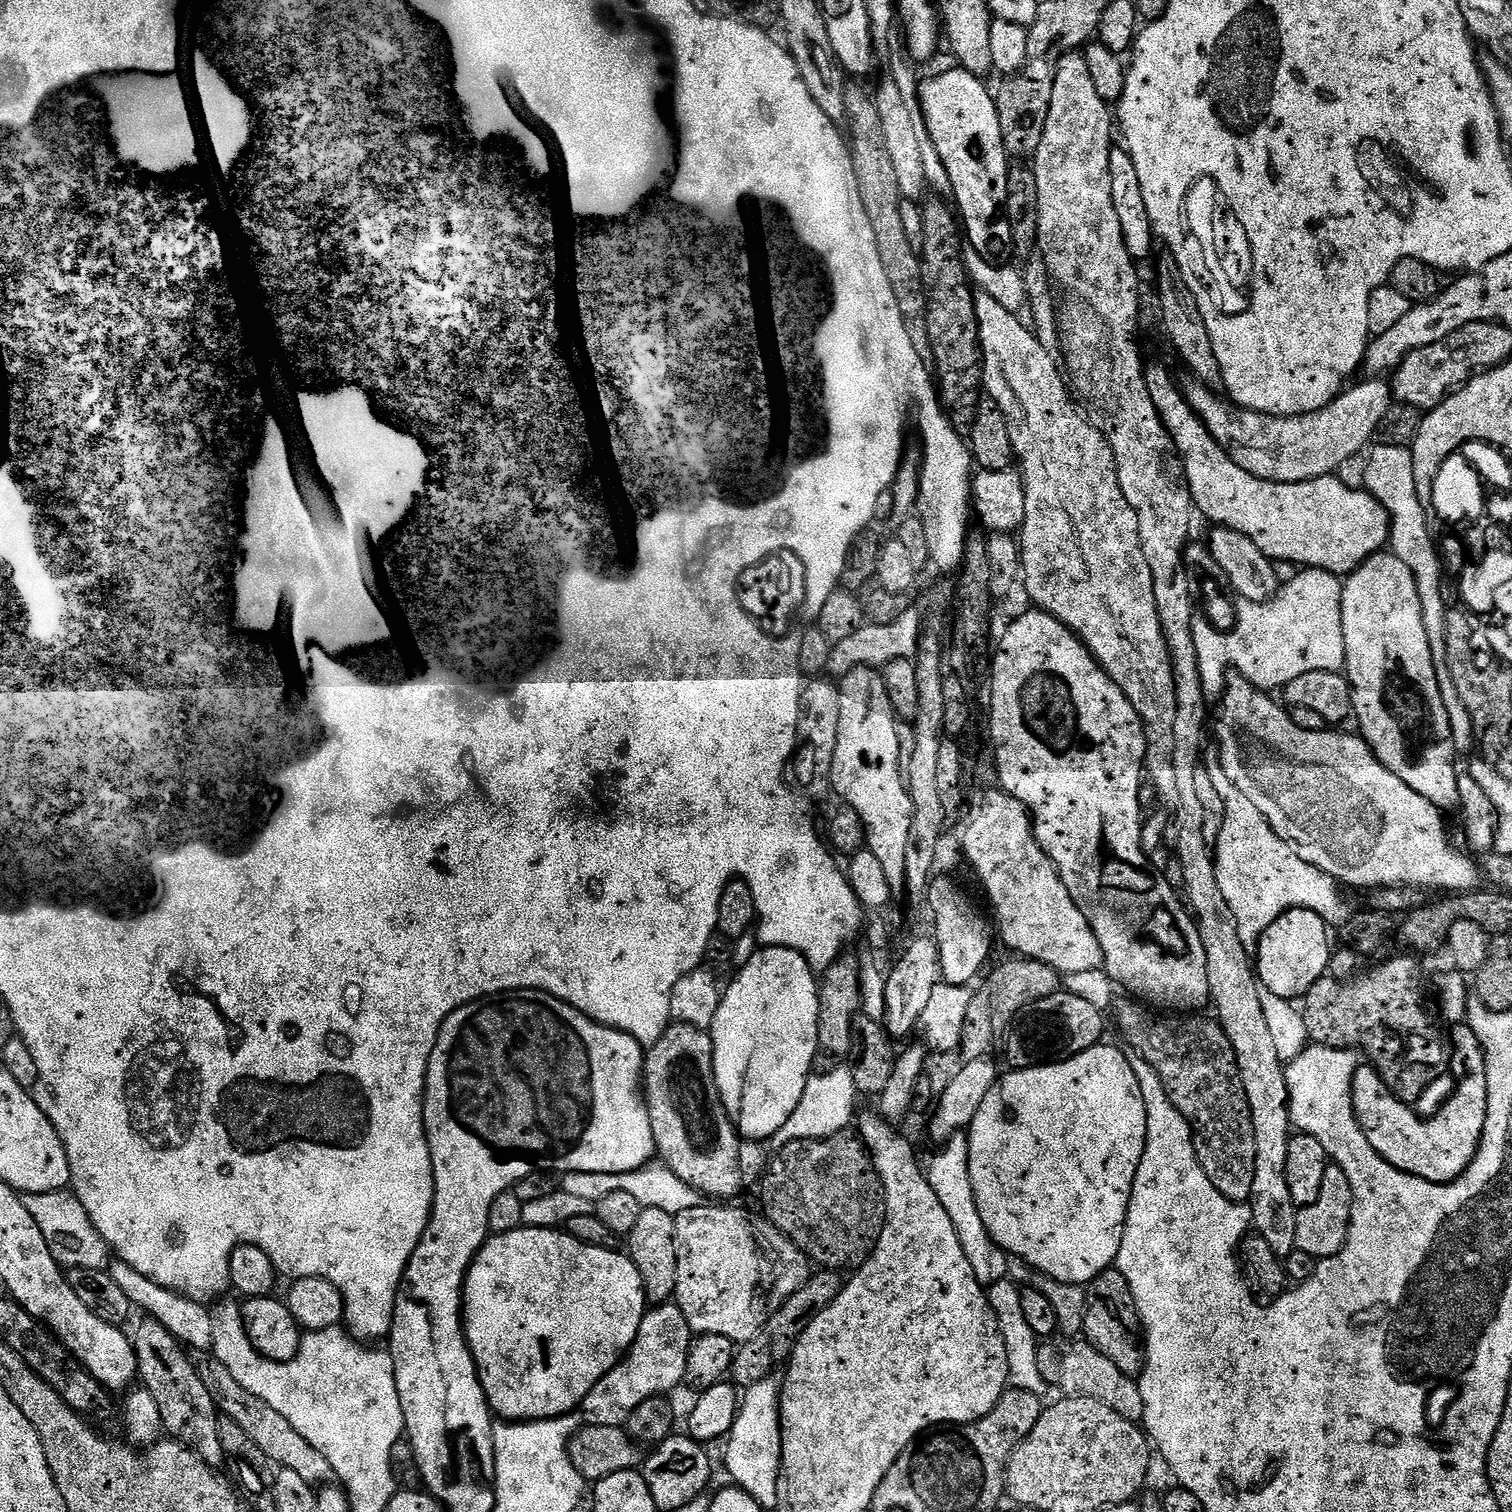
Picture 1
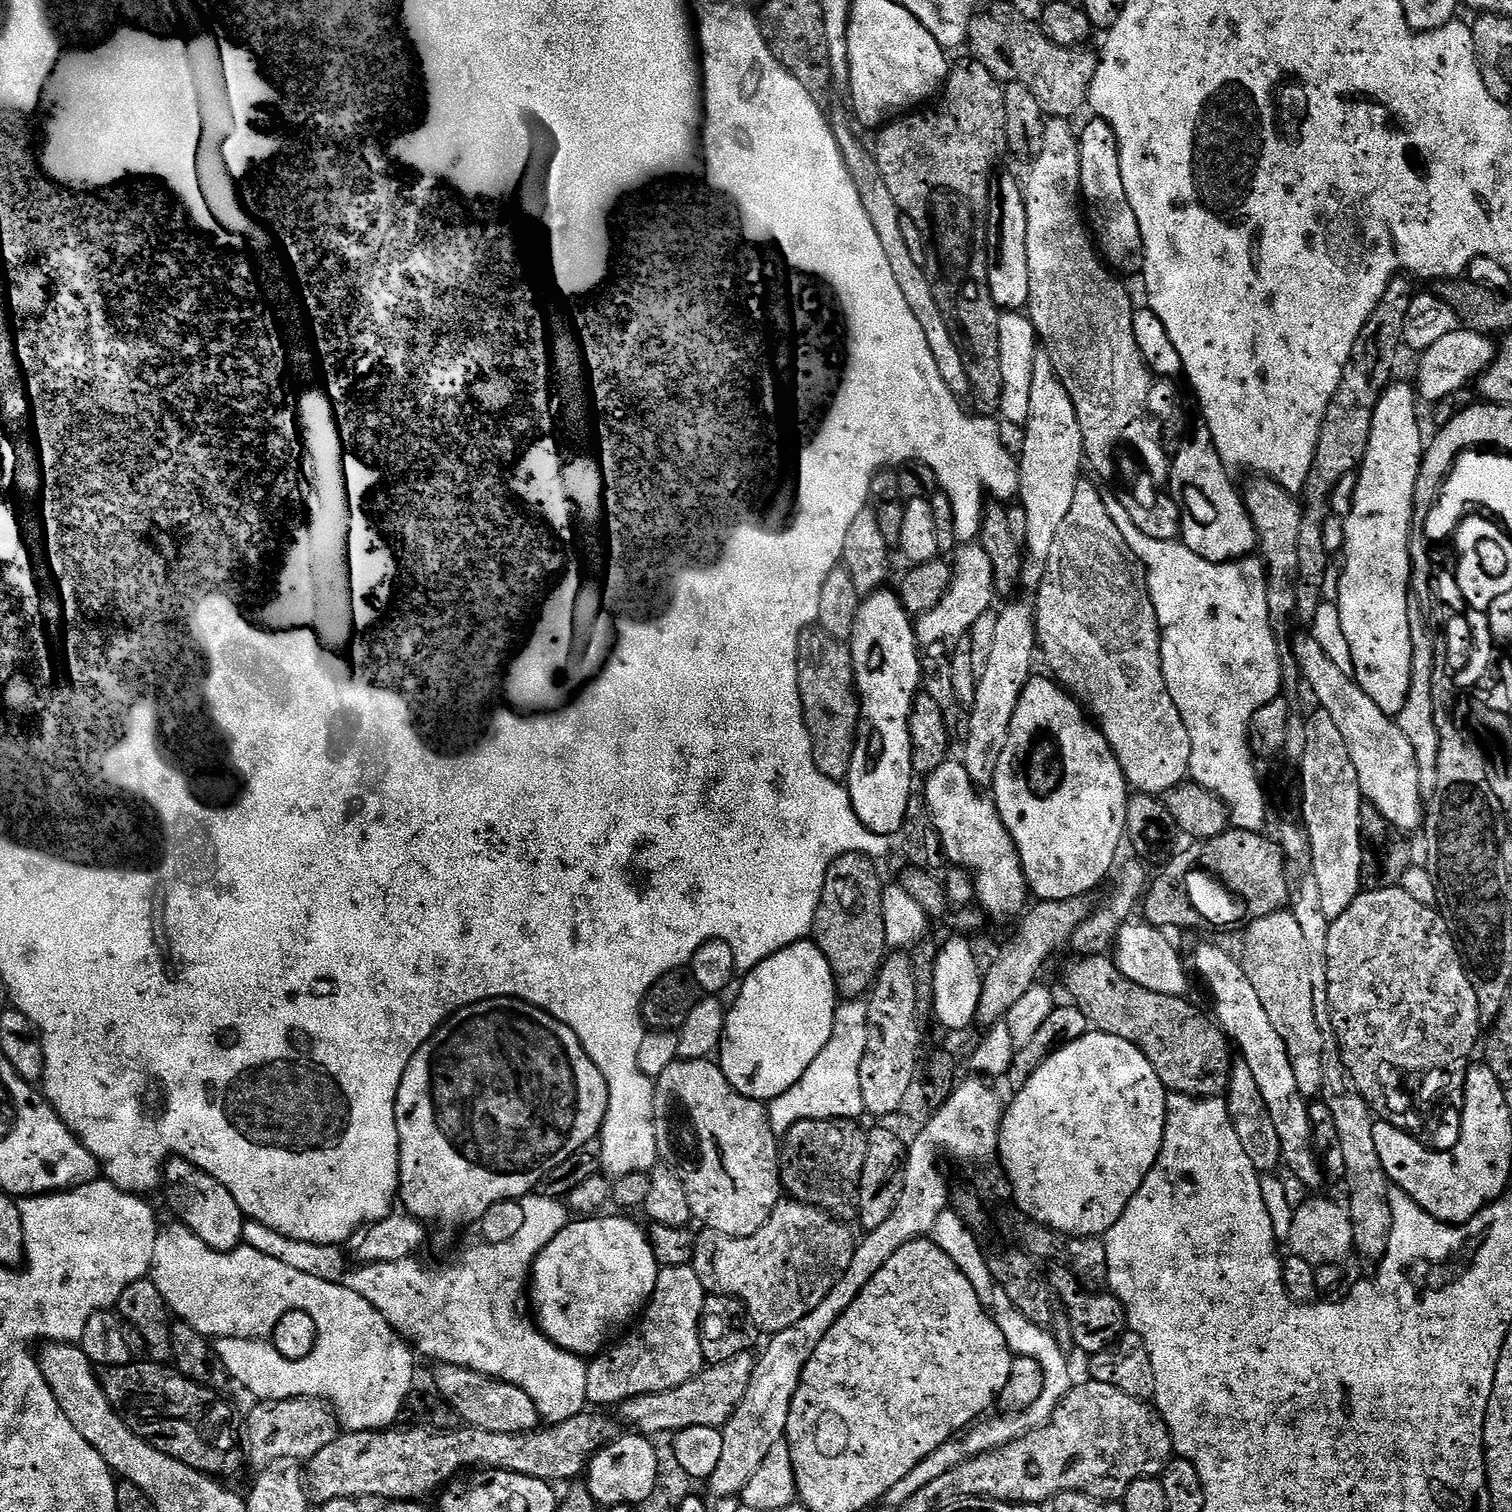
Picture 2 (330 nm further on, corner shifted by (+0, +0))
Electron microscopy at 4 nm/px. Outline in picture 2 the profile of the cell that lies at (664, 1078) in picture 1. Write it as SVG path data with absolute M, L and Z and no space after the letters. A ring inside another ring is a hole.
M677 1058L666 1070L662 1070L660 1076L655 1077L656 1097L654 1098L654 1119L656 1120L656 1151L659 1159L667 1167L674 1169L678 1178L686 1186L686 1194L690 1198L692 1215L697 1221L704 1223L703 1227L710 1232L726 1234L727 1236L749 1236L762 1228L770 1218L772 1209L780 1203L782 1199L782 1185L780 1183L780 1150L778 1143L778 1133L772 1129L771 1122L768 1121L768 1108L759 1100L746 1098L726 1078L726 1074L720 1069L719 1063L715 1059L707 1058L701 1060L683 1060Z

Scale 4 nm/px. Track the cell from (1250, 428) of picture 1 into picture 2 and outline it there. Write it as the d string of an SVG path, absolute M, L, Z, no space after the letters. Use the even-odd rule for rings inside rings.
M1463 326L1454 330L1454 334L1445 334L1419 357L1420 365L1416 368L1416 380L1414 379L1419 399L1435 402L1446 398L1446 394L1454 394L1454 390L1469 387L1480 373L1495 362L1496 350L1493 337L1483 336Z

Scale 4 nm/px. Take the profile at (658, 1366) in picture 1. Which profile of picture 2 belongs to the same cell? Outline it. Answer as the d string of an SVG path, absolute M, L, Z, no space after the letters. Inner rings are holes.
M691 1266L661 1267L656 1273L654 1294L634 1327L628 1330L633 1332L625 1331L616 1345L605 1347L588 1364L589 1405L619 1406L635 1396L674 1390L674 1386L682 1386L682 1382L699 1374L706 1364L700 1345L700 1315L705 1295L702 1282Z

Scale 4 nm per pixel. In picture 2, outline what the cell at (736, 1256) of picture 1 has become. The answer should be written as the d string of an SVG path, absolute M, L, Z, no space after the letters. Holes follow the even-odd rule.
M791 1198L781 1199L772 1209L770 1218L760 1230L749 1236L727 1236L707 1230L699 1233L696 1253L691 1267L698 1274L705 1293L717 1296L735 1296L744 1303L752 1325L761 1333L775 1334L794 1326L794 1322L806 1318L826 1294L840 1281L850 1266L854 1247L852 1232L840 1220L835 1220L831 1211L816 1208L813 1204L802 1204Z

